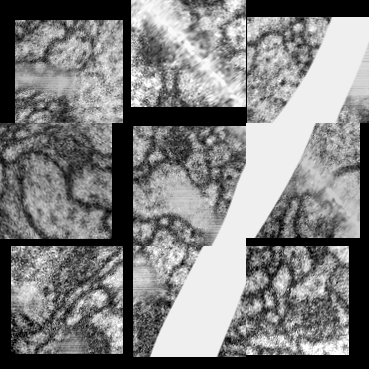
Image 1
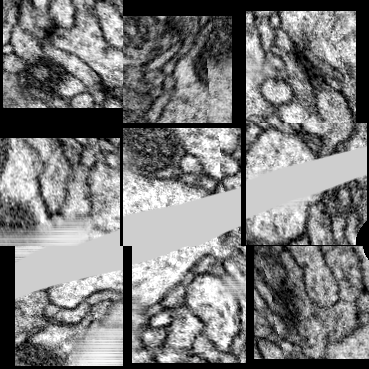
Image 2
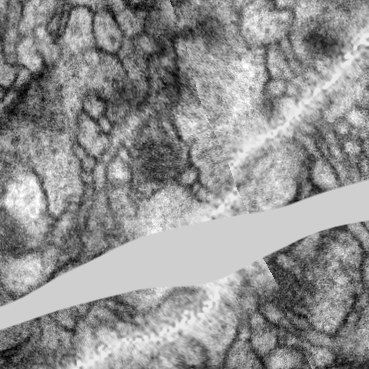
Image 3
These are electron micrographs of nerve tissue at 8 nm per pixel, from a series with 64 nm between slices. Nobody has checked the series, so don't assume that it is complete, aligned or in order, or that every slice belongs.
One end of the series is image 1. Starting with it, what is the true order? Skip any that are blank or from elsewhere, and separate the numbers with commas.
1, 3, 2

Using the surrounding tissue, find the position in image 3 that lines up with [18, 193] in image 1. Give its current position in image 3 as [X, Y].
[298, 184]

